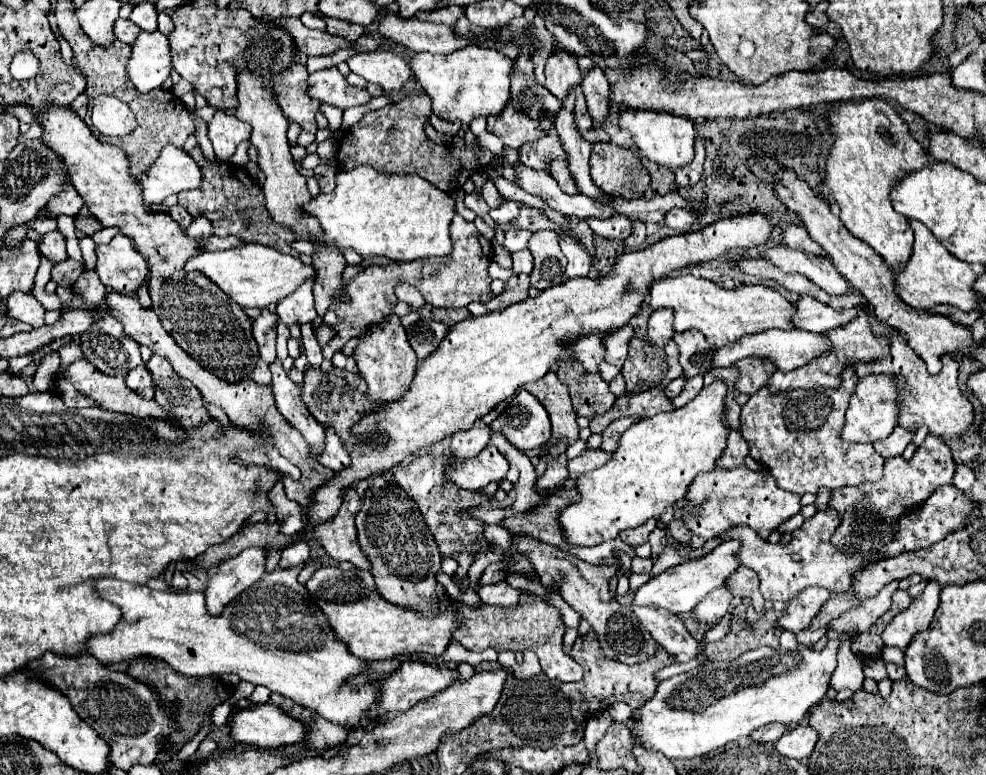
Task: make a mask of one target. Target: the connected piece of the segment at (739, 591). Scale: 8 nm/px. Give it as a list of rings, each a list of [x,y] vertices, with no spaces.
[[[738,566],[734,574],[730,574],[724,582],[726,588],[730,588],[730,592],[738,598],[744,598],[748,596],[752,600],[752,606],[754,610],[764,610],[764,604],[766,600],[762,598],[760,594],[760,578],[756,576],[756,572],[752,572],[750,568],[744,568],[744,566]]]

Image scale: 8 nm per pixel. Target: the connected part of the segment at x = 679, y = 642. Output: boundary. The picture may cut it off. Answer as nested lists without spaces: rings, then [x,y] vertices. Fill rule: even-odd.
[[[626,592],[624,596],[616,596],[616,600],[632,608],[636,616],[640,616],[640,622],[644,624],[644,628],[648,628],[648,632],[652,632],[652,636],[660,642],[660,646],[666,648],[672,656],[676,656],[678,662],[688,662],[692,658],[698,658],[702,664],[708,662],[704,654],[696,654],[700,646],[698,640],[690,636],[690,632],[674,612],[666,608],[652,608],[652,606],[634,608],[632,592]]]

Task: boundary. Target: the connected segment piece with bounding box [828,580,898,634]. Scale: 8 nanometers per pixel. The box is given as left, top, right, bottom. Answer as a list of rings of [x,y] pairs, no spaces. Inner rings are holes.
[[[892,580],[886,584],[886,588],[880,590],[874,598],[862,600],[858,606],[844,612],[840,618],[832,620],[828,624],[828,630],[836,632],[850,632],[850,634],[862,634],[868,632],[870,626],[890,608],[890,596],[898,590],[898,580]]]

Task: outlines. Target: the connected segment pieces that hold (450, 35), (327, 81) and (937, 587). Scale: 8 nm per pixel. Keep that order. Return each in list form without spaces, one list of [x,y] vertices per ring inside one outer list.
[[[388,14],[378,24],[380,36],[410,48],[412,52],[448,54],[470,44],[468,38],[456,36],[454,28],[446,24],[420,22],[416,18],[400,18],[398,14]]]
[[[338,68],[320,70],[308,76],[308,96],[314,96],[320,102],[338,106],[342,110],[352,106],[362,106],[372,100],[368,90],[350,86]]]
[[[928,580],[922,594],[918,594],[906,610],[902,610],[882,632],[882,640],[888,646],[906,648],[916,632],[922,632],[932,622],[932,616],[940,604],[942,584],[936,580]]]

